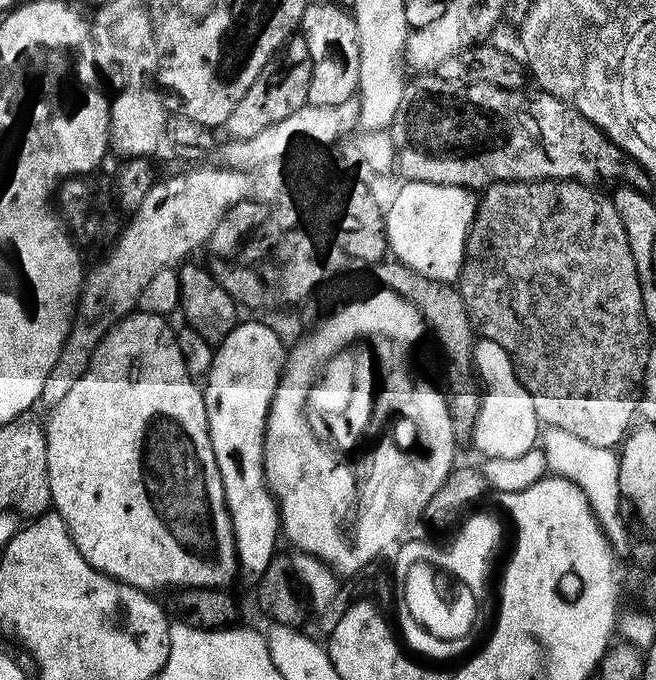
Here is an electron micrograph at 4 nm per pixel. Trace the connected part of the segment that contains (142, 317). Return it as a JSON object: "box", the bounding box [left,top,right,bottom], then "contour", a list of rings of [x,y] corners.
{"box":[43,310,238,594],"contour":[[[133,310],[116,321],[98,342],[85,372],[78,378],[62,400],[47,409],[48,420],[43,421],[46,438],[46,466],[52,495],[51,507],[62,518],[74,546],[100,572],[113,576],[123,584],[141,588],[149,594],[156,594],[159,588],[181,590],[183,588],[227,589],[228,583],[238,576],[236,559],[236,539],[232,534],[232,520],[228,517],[228,503],[224,501],[222,474],[214,458],[210,442],[208,415],[204,405],[201,385],[192,378],[186,368],[186,361],[179,349],[177,329],[168,325],[169,321],[153,312]]]}

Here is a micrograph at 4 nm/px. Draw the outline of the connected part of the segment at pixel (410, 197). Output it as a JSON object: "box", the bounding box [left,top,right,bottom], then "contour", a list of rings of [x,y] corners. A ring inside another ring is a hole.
{"box":[384,180,477,284],"contour":[[[421,180],[401,183],[398,198],[389,204],[384,212],[384,233],[388,239],[389,253],[410,270],[414,270],[426,278],[437,280],[443,284],[459,281],[466,238],[472,225],[472,219],[476,217],[477,203],[477,193],[467,188],[422,182]]]}

